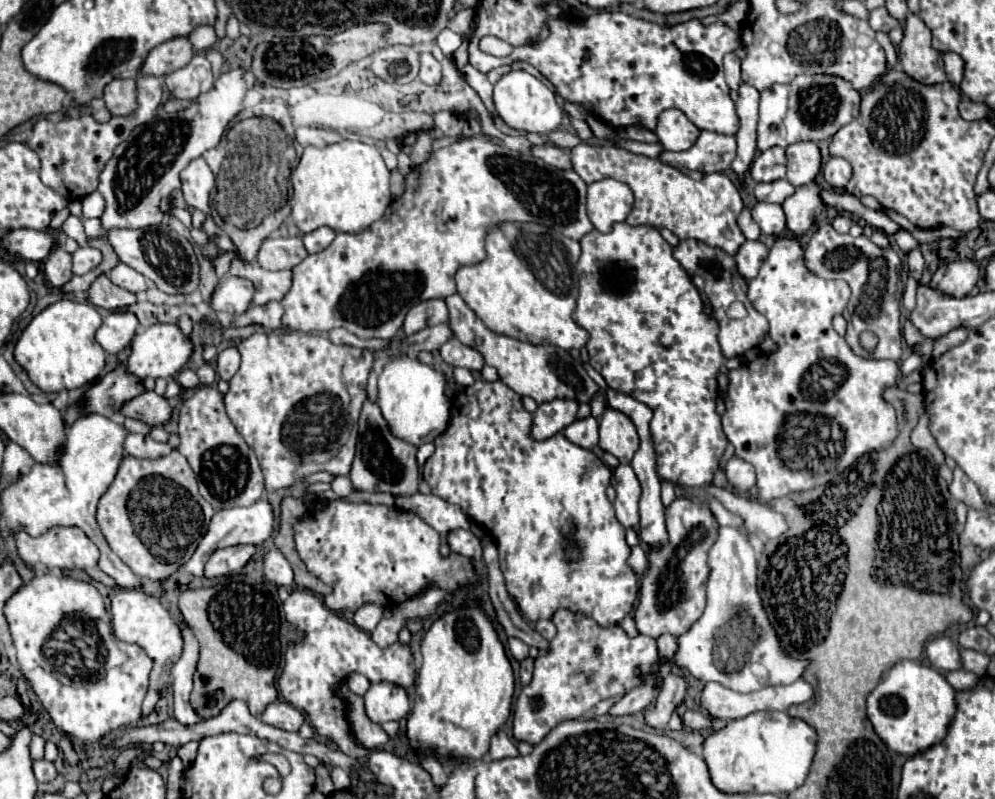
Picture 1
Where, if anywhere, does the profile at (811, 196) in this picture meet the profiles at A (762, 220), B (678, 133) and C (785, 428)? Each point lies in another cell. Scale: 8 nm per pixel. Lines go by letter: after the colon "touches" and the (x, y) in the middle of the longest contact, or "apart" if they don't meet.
A: touches (785, 218)
B: apart
C: touches (794, 236)

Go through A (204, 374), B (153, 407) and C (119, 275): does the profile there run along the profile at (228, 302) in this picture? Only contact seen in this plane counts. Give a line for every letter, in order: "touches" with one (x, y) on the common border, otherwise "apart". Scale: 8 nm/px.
A: apart
B: apart
C: apart

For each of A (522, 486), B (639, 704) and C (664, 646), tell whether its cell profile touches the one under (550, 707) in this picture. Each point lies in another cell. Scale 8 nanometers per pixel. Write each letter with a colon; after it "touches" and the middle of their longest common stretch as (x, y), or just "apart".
A: touches (585, 615)
B: touches (638, 685)
C: touches (657, 649)

